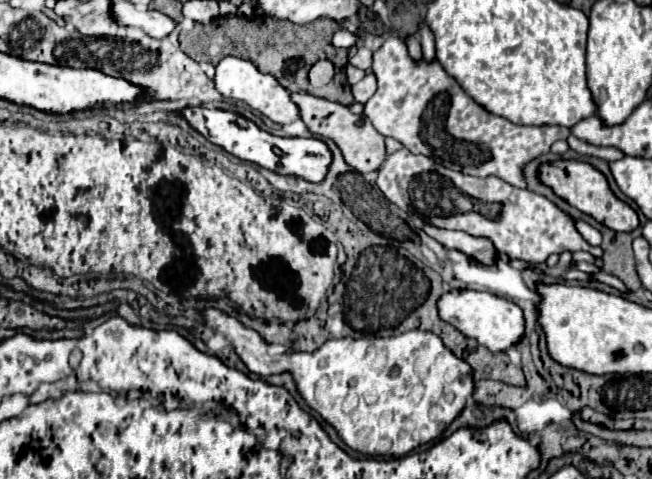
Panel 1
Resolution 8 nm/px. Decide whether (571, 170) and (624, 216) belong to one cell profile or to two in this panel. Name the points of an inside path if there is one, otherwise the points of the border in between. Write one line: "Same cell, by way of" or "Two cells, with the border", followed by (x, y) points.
Same cell, by way of (616, 205)

